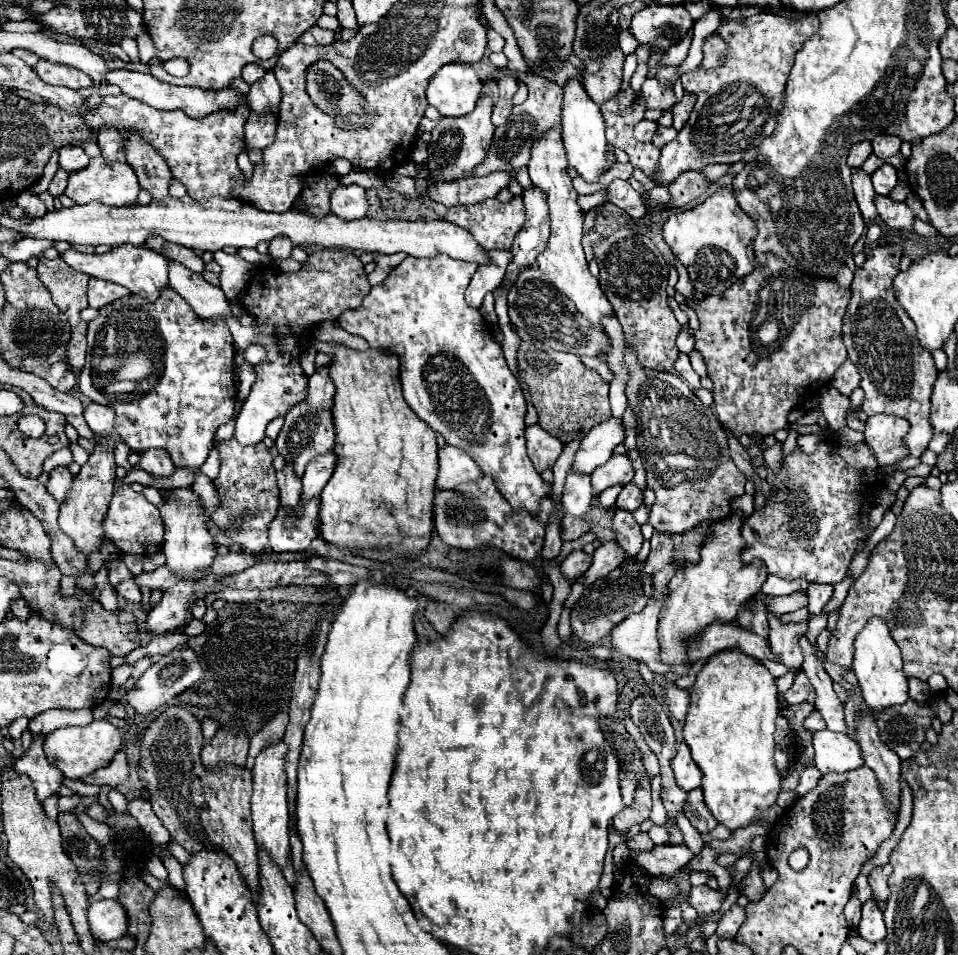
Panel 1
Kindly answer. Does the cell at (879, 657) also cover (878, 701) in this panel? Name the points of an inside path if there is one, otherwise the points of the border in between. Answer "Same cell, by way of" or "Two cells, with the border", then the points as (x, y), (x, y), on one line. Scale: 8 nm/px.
Same cell, by way of (875, 675)

